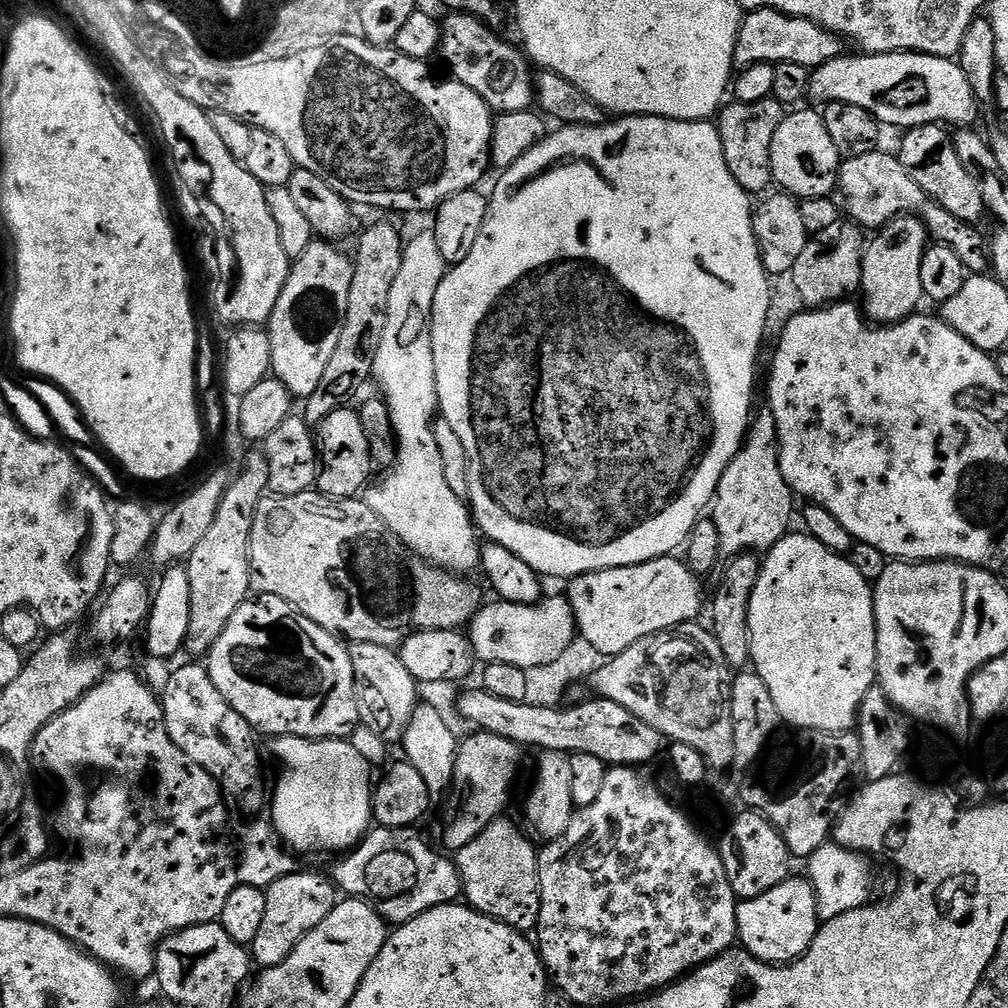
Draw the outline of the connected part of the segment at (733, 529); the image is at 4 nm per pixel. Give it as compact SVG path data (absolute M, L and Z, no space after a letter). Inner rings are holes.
M764 406L759 412L751 417L740 452L726 466L710 505L710 518L718 526L720 551L728 558L743 552L767 553L791 529L794 493L782 478L776 423L771 407Z

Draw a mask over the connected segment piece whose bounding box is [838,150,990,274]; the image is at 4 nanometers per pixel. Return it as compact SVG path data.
M877 150L845 159L840 165L838 196L847 219L865 230L882 229L899 216L918 216L926 226L929 237L935 243L950 246L950 250L962 258L969 273L984 274L989 271L990 257L985 233L980 233L976 224L967 224L962 222L962 218L954 218L950 210L929 200L922 186L918 186L918 182L906 174L899 155L892 153L891 156L888 152Z

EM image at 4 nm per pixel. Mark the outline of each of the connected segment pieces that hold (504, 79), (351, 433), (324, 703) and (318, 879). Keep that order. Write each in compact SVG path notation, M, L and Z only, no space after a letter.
M466 12L446 15L440 30L439 59L448 63L451 79L470 86L478 98L488 103L493 113L527 112L536 104L533 65L517 45L516 49L510 41L503 40L488 27L492 26L479 16L469 16Z
M345 406L327 416L318 426L318 447L322 461L319 491L325 496L333 496L336 500L359 497L369 483L368 475L374 472L370 458L370 442L366 438L359 411L355 407Z
M257 595L240 604L238 610L234 610L234 618L230 618L230 622L226 622L226 630L222 630L218 642L214 642L214 646L208 652L206 667L214 686L218 686L218 694L222 694L222 698L226 698L226 702L230 702L230 706L234 706L234 710L238 710L238 714L242 714L242 718L246 718L246 722L251 728L260 734L265 732L268 738L297 736L307 740L343 740L351 737L351 732L359 726L360 716L362 720L362 709L356 694L354 666L350 662L350 654L345 641L326 631L322 626L310 622L310 618L306 618L301 612L294 610L294 606L290 606L290 602L282 602L282 598Z
M297 870L286 878L278 878L266 890L266 914L258 930L258 938L250 945L250 956L260 963L261 969L273 968L282 962L334 910L338 903L338 889L327 875L319 876L316 872Z

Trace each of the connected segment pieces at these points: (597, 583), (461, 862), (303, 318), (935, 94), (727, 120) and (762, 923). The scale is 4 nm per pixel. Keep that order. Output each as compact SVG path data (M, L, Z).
M669 554L660 556L657 560L651 560L645 564L635 564L634 566L626 566L625 568L607 568L606 570L598 570L597 572L587 572L581 576L571 577L567 581L568 592L566 591L566 599L570 602L570 606L574 610L574 618L576 619L576 626L581 637L584 637L587 642L590 642L595 649L600 650L602 654L609 658L622 654L630 646L639 645L647 636L656 636L659 632L664 632L667 628L676 628L679 624L688 624L691 620L696 620L700 616L700 611L705 611L706 608L706 592L700 589L702 584L701 577L695 576L688 568L687 563L683 559L677 558L675 555Z
M501 818L495 820L490 826L486 826L482 834L475 836L469 844L462 846L455 853L454 859L456 870L460 873L462 896L468 907L510 926L515 932L528 934L535 929L540 913L540 883L536 869L538 848L537 845L531 844L533 841L529 833L519 823L516 825L514 821L508 819Z
M319 238L313 239L306 254L302 254L299 260L289 267L282 298L278 298L278 306L274 306L274 314L266 325L270 338L271 375L280 380L282 386L286 386L286 390L290 390L294 398L306 398L314 394L314 390L318 390L318 382L322 382L322 373L326 370L326 366L330 366L330 357L334 355L338 337L342 335L354 264L336 248L339 247L335 243Z
M887 52L886 54L855 54L835 56L821 68L815 69L810 78L808 96L816 99L820 106L850 102L850 106L862 106L881 125L899 130L917 128L923 124L943 124L953 126L972 126L976 120L978 101L966 74L962 74L959 63L946 56L928 56L925 52Z
M771 98L762 102L728 102L721 107L718 113L718 127L726 166L730 166L734 182L738 182L738 186L742 186L744 192L764 194L773 187L770 146L774 146L774 134L784 121L785 115L785 105Z
M789 878L774 886L774 890L766 890L766 894L758 894L758 898L740 900L736 905L738 914L739 947L749 952L763 964L790 964L814 942L816 932L821 926L818 914L818 902L812 884L806 878Z

